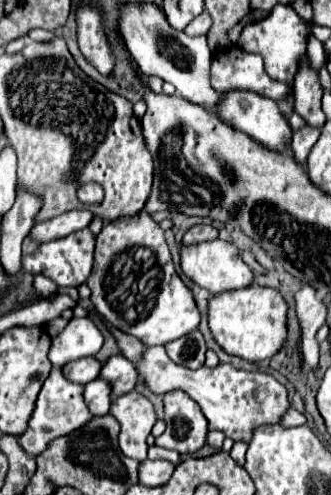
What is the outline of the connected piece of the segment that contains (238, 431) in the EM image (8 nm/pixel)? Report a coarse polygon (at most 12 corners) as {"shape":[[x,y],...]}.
{"shape":[[163,347],[135,363],[155,395],[185,391],[209,429],[249,443],[289,409],[267,373],[185,369]]}

